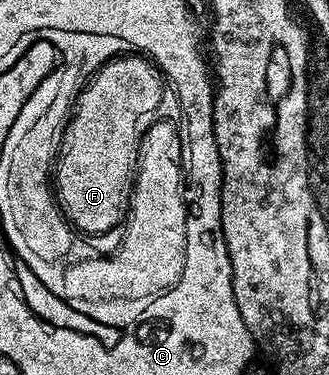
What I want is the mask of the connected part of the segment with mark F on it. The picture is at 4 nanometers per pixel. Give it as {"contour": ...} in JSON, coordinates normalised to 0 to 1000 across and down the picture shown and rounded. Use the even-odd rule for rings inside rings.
{"contour":[[[392,141],[331,163],[295,203],[286,197],[255,224],[237,251],[167,427],[167,528],[185,568],[234,616],[271,632],[316,629],[331,621],[316,616],[337,613],[353,595],[359,603],[377,587],[392,557],[392,525],[404,515],[404,472],[419,453],[416,413],[432,411],[429,368],[471,323],[474,307],[465,304],[489,275],[495,211],[450,155]]]}

